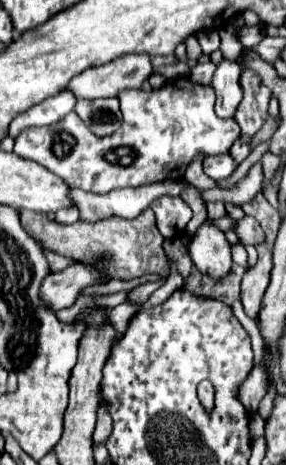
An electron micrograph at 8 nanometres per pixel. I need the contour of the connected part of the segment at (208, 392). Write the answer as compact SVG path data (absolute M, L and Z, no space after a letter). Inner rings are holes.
M208 381L198 385L198 399L204 405L204 409L212 409L214 407L214 387Z

